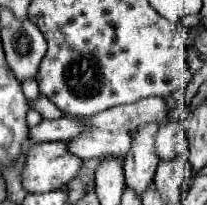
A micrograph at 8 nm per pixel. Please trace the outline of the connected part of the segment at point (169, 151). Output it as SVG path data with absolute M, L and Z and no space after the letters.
M169 120L167 124L159 126L155 148L161 162L169 162L187 154L187 136L179 120Z

